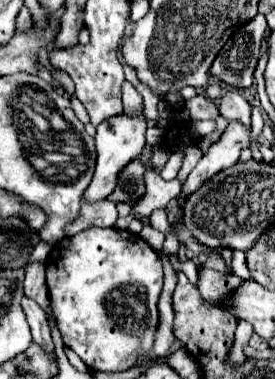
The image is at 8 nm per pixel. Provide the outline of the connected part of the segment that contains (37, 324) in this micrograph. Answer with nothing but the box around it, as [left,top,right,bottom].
[21,296,53,350]

